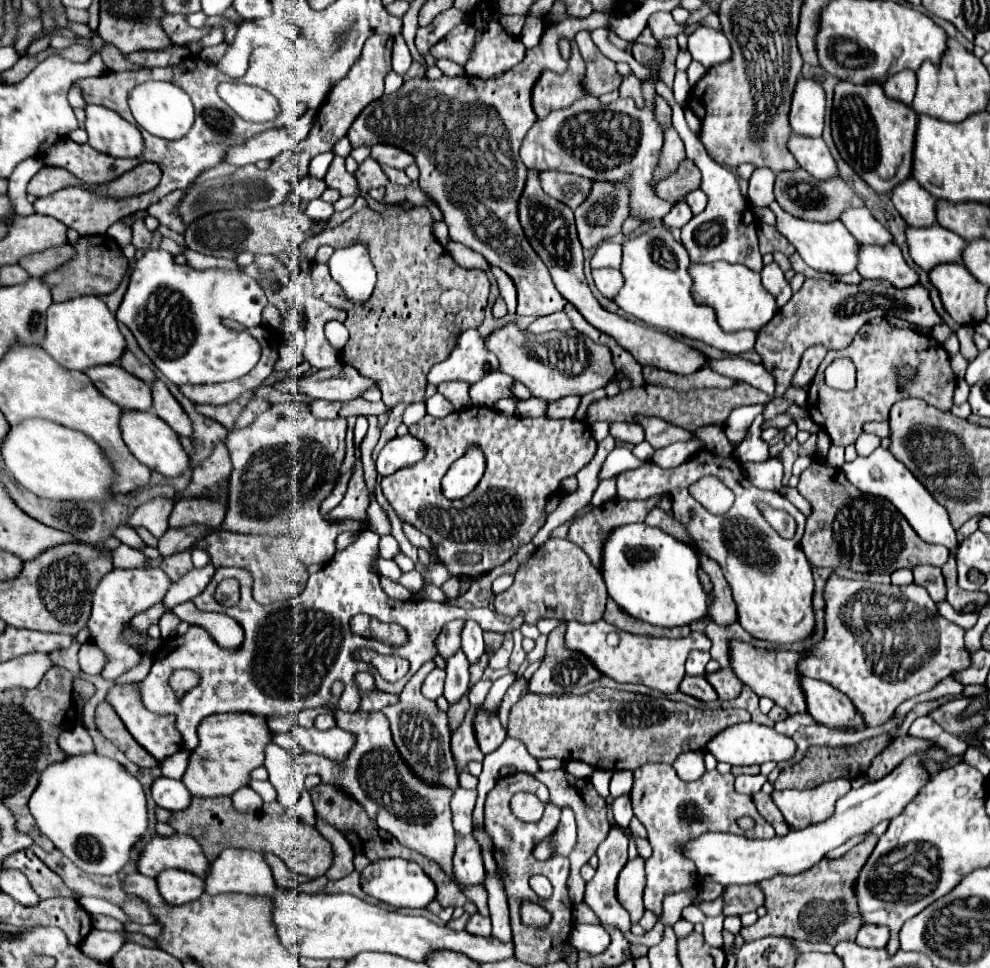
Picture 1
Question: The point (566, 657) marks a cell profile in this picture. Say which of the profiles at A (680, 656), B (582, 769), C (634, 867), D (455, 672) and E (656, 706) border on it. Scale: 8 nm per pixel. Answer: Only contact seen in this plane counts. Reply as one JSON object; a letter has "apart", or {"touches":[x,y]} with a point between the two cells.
{"A":{"touches":[579,651]},"B":"apart","C":"apart","D":"apart","E":{"touches":[546,695]}}

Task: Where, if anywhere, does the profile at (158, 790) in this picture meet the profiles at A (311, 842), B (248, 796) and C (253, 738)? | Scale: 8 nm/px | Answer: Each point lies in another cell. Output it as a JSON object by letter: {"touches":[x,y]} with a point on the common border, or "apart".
{"A":{"touches":[175,810]},"B":"apart","C":{"touches":[186,787]}}

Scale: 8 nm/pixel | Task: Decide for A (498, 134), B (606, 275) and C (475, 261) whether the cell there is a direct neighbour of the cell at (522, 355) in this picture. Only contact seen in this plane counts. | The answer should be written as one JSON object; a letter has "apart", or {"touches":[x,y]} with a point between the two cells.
{"A":{"touches":[600,344]},"B":"apart","C":"apart"}

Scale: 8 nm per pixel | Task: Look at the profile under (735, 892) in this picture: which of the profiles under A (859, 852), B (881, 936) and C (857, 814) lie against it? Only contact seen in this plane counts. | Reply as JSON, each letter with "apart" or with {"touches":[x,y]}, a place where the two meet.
{"A":{"touches":[763,893]},"B":"apart","C":{"touches":[741,884]}}

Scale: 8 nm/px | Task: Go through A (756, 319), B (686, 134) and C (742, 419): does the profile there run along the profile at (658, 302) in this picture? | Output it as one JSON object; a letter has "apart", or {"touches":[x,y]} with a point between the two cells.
{"A":{"touches":[711,307]},"B":{"touches":[686,250]},"C":"apart"}

